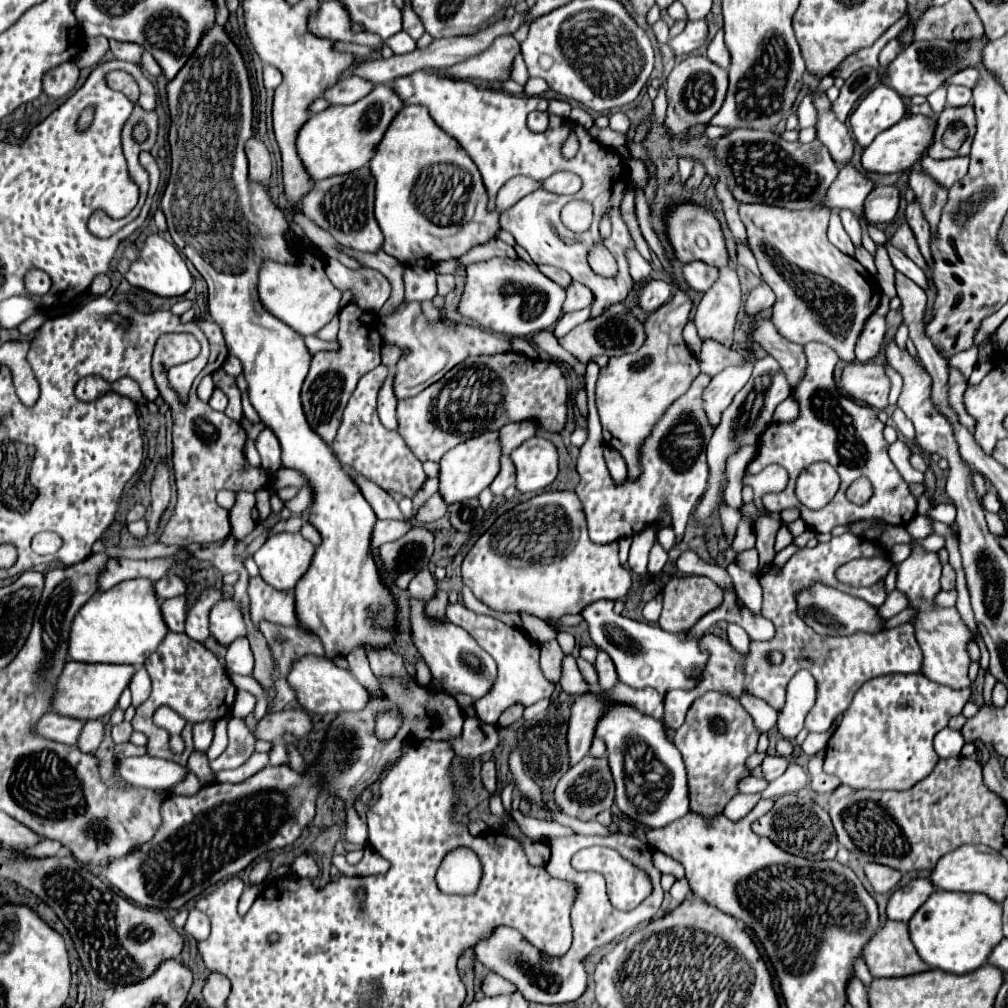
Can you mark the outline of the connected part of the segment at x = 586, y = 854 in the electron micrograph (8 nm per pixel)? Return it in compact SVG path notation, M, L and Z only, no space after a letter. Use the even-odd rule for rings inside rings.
M588 847L588 849L578 851L572 859L572 867L580 869L580 871L598 871L603 874L606 880L607 894L610 895L610 903L620 911L630 911L632 907L638 907L652 891L648 875L623 859L618 851L608 849L608 847Z

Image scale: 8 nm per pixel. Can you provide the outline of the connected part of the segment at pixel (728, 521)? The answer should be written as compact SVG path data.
M724 505L718 515L720 515L720 521L722 521L722 529L724 529L724 535L728 539L728 545L730 545L734 541L734 537L736 537L736 527L738 527L742 515L740 515L738 509L732 509L728 505Z

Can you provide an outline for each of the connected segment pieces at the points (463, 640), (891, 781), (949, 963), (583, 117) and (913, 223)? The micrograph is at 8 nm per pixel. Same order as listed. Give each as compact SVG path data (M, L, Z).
M412 599L410 623L414 645L422 653L424 661L430 665L432 677L440 681L444 693L448 693L450 697L462 693L478 701L480 697L484 697L484 693L488 693L488 689L492 689L492 683L496 681L496 663L484 649L480 649L480 645L464 629L448 621L430 621L428 617L424 617L424 605L420 605L420 601L416 599Z
M892 673L866 681L856 691L838 729L828 741L824 771L836 775L842 785L852 789L910 789L920 779L928 777L938 763L930 741L930 711L934 721L940 721L944 729L950 717L960 711L966 718L978 713L974 703L966 703L968 697L970 687L954 691L932 681L928 693L928 679L924 675Z
M934 891L930 899L908 921L910 937L920 957L934 969L950 973L972 973L986 965L992 949L1004 939L1002 905L984 893Z
M576 107L576 109L572 109L572 113L570 113L570 119L574 121L574 123L578 123L578 125L582 125L584 129L590 129L592 125L594 125L594 119L588 115L588 111L586 109L582 109L582 107Z
M918 203L908 205L906 209L906 219L908 225L916 237L916 243L920 245L920 253L924 253L924 259L928 263L928 267L932 267L932 253L930 253L930 225L926 223L926 219L922 217L922 211L918 207Z

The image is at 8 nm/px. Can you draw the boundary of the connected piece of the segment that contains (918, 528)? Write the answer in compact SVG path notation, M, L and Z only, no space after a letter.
M916 515L916 517L912 519L912 529L910 529L908 533L910 533L914 539L922 539L922 537L930 535L930 533L932 533L930 521L924 519L924 517L920 517L920 515Z

